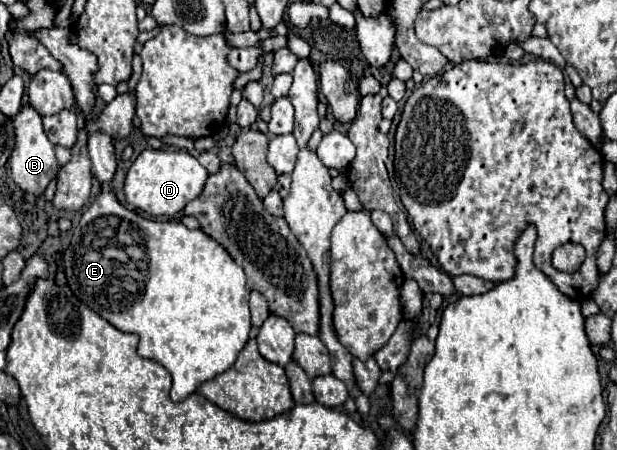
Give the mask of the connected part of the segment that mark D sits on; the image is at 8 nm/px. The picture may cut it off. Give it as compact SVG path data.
M145 149L135 159L135 163L129 167L123 191L125 191L127 203L133 205L135 209L139 209L151 217L157 217L157 215L173 217L193 197L199 197L207 177L209 177L207 169L193 155L189 155L183 149L165 149L165 151Z

